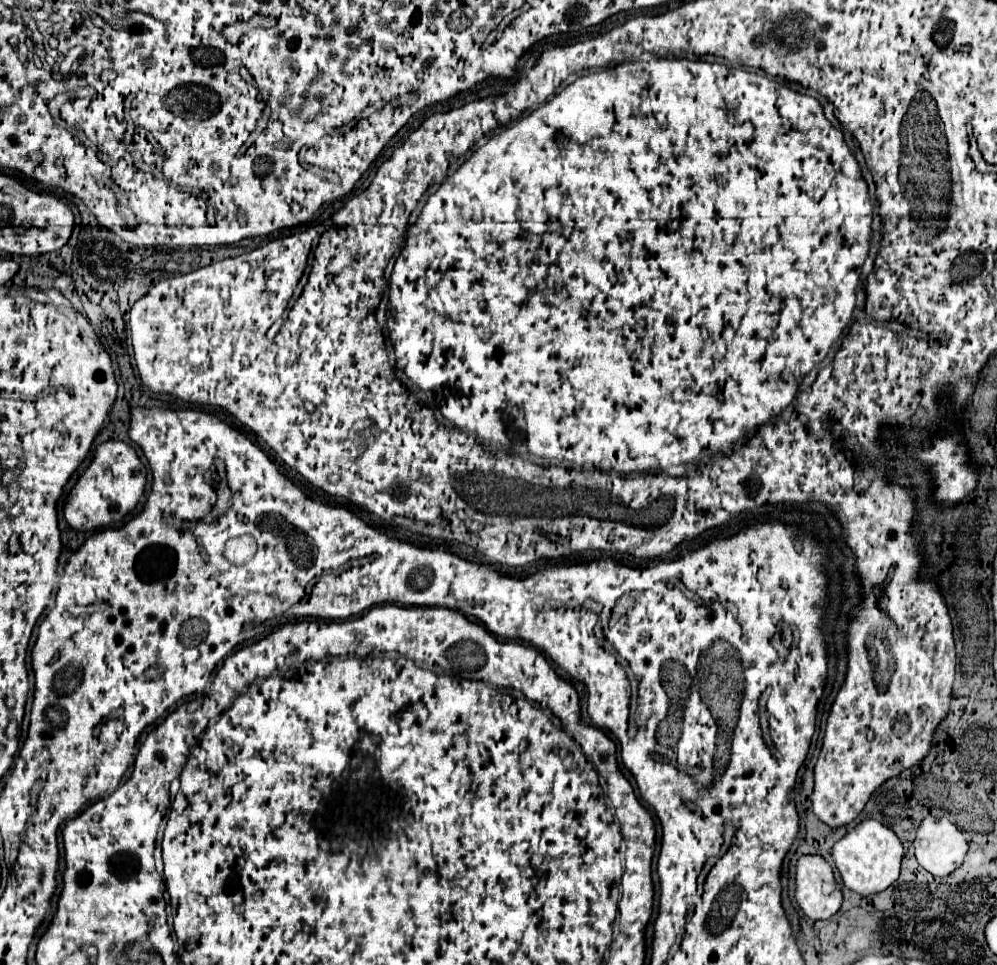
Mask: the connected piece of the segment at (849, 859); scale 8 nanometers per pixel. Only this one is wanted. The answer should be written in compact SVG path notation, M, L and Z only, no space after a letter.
M866 819L858 823L832 847L832 859L836 863L844 887L852 889L858 895L872 895L890 887L900 875L902 855L902 843L896 837L896 833L876 819Z

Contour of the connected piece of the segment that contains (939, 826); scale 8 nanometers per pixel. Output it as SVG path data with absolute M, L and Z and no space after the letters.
M926 817L914 839L918 863L932 875L946 877L958 869L968 851L966 837L948 819Z

